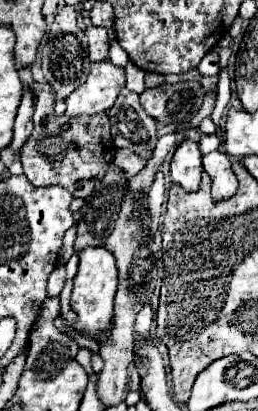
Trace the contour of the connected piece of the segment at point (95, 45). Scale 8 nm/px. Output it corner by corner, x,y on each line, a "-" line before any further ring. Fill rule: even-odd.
87,27
85,35
89,39
91,61
109,59
109,37
107,37
107,31
103,27

